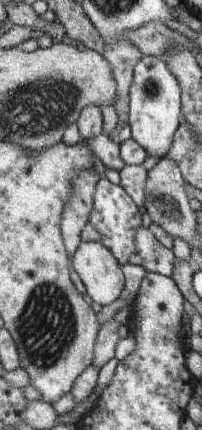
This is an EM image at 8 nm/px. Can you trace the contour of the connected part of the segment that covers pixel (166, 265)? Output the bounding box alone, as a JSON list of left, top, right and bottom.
[135,225,176,277]

